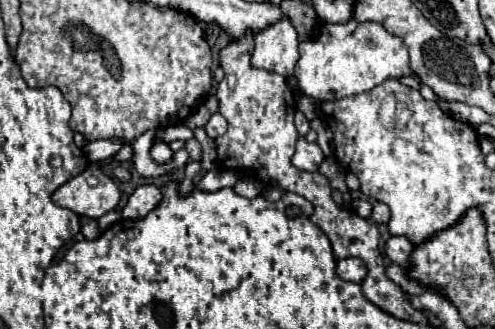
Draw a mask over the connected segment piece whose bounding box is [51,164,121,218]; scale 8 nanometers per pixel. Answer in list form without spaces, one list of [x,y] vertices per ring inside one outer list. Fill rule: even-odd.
[[[91,164],[85,172],[61,184],[51,194],[51,200],[63,208],[73,210],[75,214],[101,218],[109,210],[115,210],[119,196],[121,194],[119,194],[117,184],[109,176],[105,176],[95,164]],[[89,178],[95,178],[97,184],[89,186],[87,184]]]

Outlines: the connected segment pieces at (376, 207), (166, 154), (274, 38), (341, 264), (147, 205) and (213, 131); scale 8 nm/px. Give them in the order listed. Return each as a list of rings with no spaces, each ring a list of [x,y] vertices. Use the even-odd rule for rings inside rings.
[[[375,202],[375,204],[373,204],[373,214],[371,214],[371,218],[373,218],[377,224],[387,224],[387,222],[389,222],[389,208],[387,208],[387,204]]]
[[[163,142],[153,144],[153,148],[151,148],[151,158],[153,158],[155,162],[159,162],[159,164],[169,162],[171,156],[173,156],[173,150],[171,150],[167,144],[163,144]]]
[[[287,16],[277,20],[275,24],[259,30],[255,34],[255,52],[253,52],[253,66],[275,70],[285,78],[291,76],[295,62],[299,60],[297,50],[297,32]]]
[[[345,258],[345,260],[337,262],[337,274],[339,274],[339,278],[343,278],[347,282],[361,284],[363,278],[367,276],[367,268],[361,258]]]
[[[143,184],[143,186],[139,186],[139,188],[129,196],[129,202],[127,202],[127,206],[123,208],[121,216],[123,216],[123,218],[129,218],[129,220],[143,218],[143,214],[149,214],[149,212],[159,204],[159,198],[161,198],[161,190],[159,190],[157,186]]]
[[[217,112],[211,116],[211,120],[205,124],[205,132],[209,138],[217,138],[217,136],[223,136],[227,130],[227,120]]]

